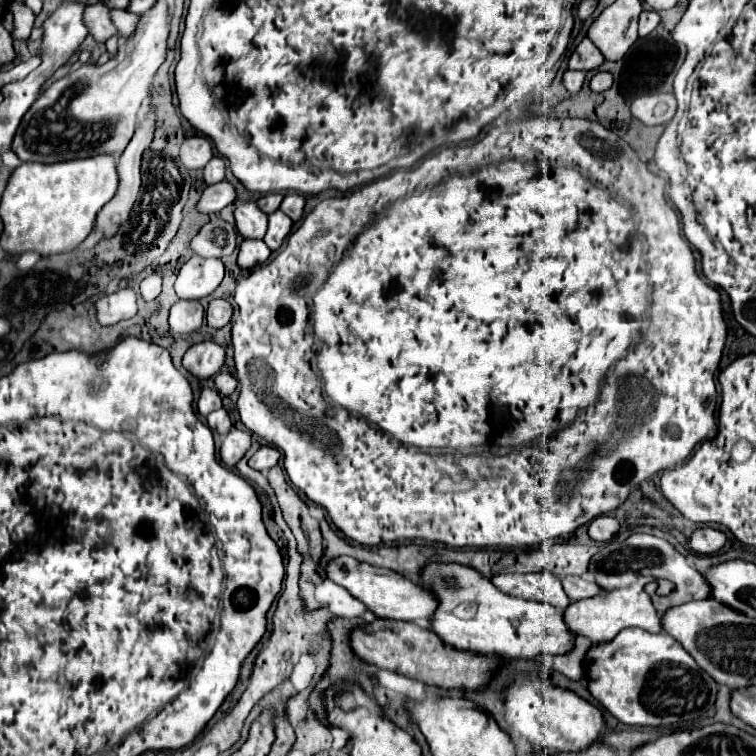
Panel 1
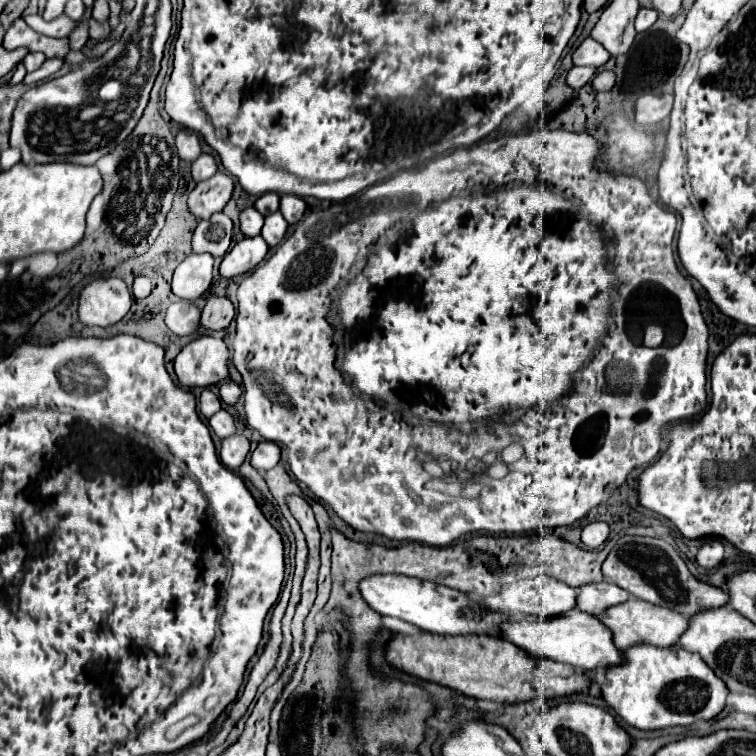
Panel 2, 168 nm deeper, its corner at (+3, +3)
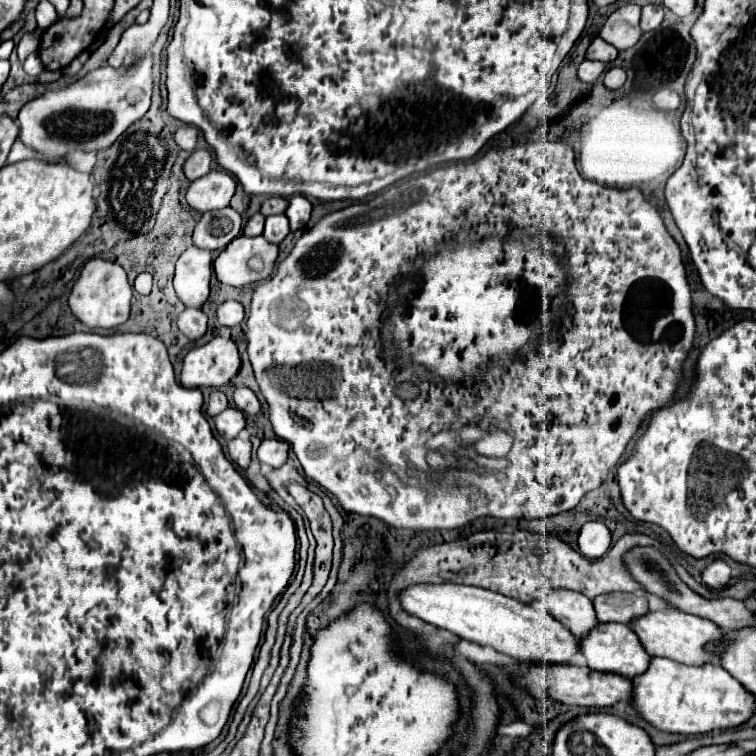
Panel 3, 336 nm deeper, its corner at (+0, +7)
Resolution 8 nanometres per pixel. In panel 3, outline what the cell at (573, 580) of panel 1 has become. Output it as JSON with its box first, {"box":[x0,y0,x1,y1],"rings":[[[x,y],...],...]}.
{"box":[593,592,647,624],"rings":[[[613,592],[601,594],[593,600],[599,622],[623,622],[629,624],[633,616],[647,612],[645,592]]]}

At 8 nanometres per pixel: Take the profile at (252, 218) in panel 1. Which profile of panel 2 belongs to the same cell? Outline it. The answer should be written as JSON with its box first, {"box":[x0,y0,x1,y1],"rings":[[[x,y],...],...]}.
{"box":[240,208,264,238],"rings":[[[246,208],[240,214],[240,230],[248,238],[258,236],[262,230],[262,224],[264,224],[264,216],[260,212],[256,212],[256,208]]]}

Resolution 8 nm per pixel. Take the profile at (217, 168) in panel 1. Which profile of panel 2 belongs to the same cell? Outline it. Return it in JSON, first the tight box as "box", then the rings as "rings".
{"box":[192,154,218,182],"rings":[[[202,154],[200,158],[196,158],[192,162],[192,178],[194,178],[194,182],[202,182],[202,180],[214,176],[216,172],[218,172],[216,160],[210,154]]]}

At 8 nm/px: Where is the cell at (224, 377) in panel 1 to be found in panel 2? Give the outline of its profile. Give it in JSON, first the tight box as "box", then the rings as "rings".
{"box":[220,380,242,406],"rings":[[[224,380],[224,382],[220,384],[220,398],[222,398],[226,404],[230,404],[230,406],[234,406],[234,404],[238,402],[240,394],[242,394],[242,390],[240,390],[240,386],[238,386],[236,382]]]}

